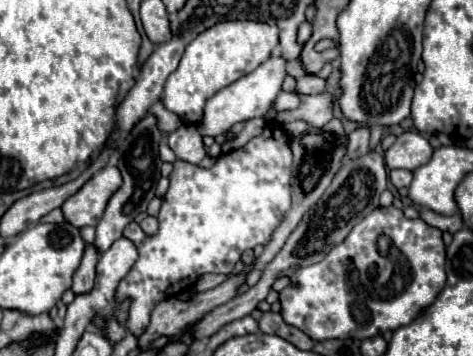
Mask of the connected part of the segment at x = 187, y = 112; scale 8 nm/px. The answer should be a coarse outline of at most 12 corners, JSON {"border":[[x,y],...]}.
{"border":[[221,21],[199,33],[169,75],[163,103],[183,123],[249,75],[279,29]]}

